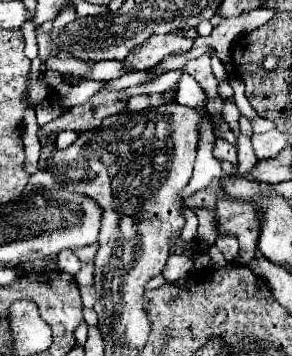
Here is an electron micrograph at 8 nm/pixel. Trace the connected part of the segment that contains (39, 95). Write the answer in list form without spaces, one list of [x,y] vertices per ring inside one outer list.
[[[43,81],[33,83],[31,89],[29,89],[29,99],[31,99],[31,103],[33,103],[33,105],[39,105],[39,103],[45,99],[45,93],[47,93],[47,89],[45,89],[45,83],[43,83]]]

